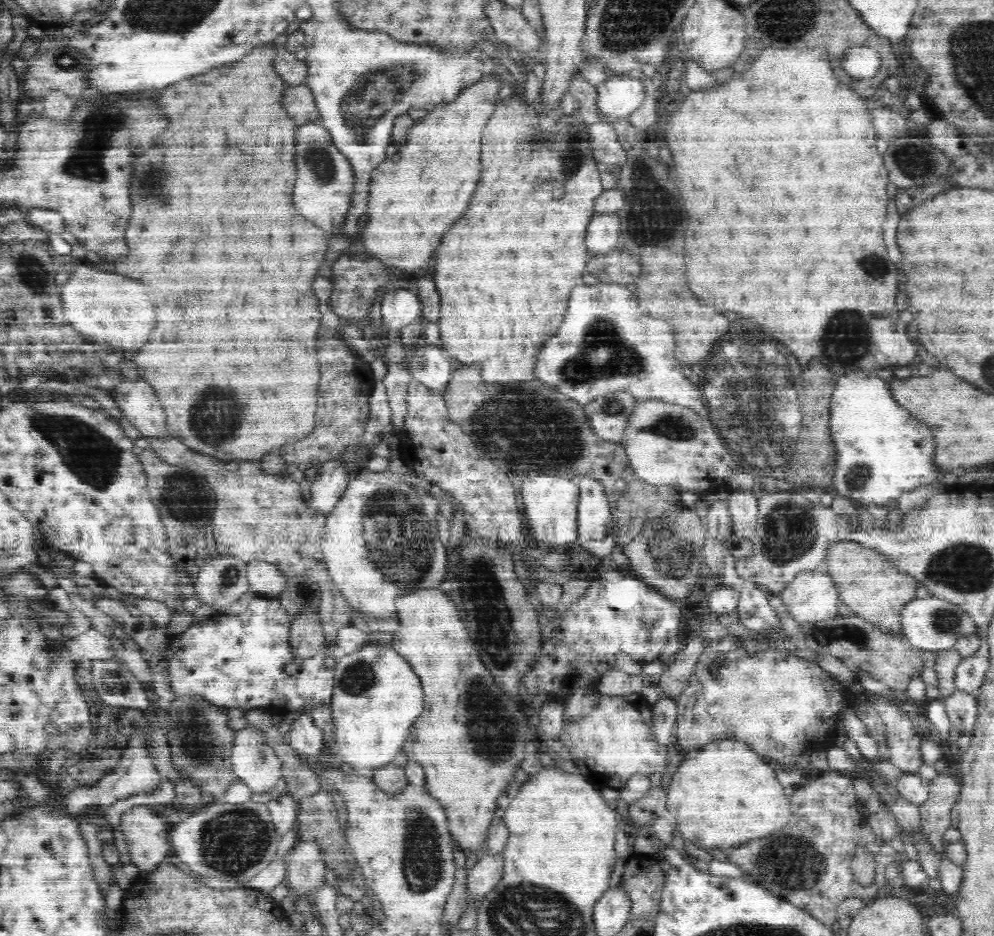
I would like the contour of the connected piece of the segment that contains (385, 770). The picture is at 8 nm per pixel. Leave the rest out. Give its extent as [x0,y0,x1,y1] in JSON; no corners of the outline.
[372,748,409,798]

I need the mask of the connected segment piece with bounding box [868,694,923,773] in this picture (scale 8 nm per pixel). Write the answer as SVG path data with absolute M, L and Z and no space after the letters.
M874 695L868 700L880 715L888 733L888 748L884 758L900 768L903 773L918 773L923 765L920 757L920 737L915 734L912 723L894 707L886 697Z

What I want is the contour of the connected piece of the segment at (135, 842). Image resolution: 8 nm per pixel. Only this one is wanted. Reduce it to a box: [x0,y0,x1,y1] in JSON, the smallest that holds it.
[120,806,172,874]

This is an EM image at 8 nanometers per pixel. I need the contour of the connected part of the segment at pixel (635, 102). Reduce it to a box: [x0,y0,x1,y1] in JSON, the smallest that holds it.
[594,73,647,121]

